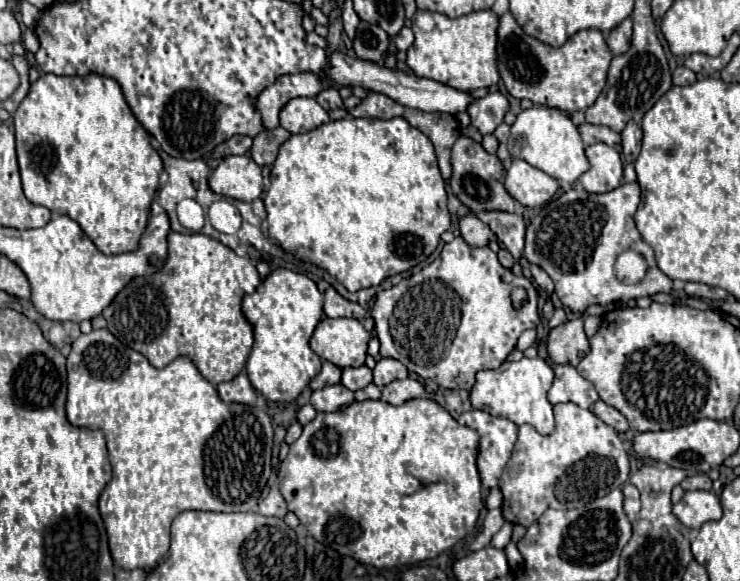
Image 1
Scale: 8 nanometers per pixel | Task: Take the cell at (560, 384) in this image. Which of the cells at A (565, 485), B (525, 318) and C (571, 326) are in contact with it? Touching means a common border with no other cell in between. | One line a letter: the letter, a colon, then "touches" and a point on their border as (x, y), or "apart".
A: touches (572, 403)
B: apart
C: touches (565, 363)

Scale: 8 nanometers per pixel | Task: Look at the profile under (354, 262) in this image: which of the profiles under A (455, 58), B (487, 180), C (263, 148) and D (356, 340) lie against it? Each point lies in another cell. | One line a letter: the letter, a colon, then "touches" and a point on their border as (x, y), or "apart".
A: apart
B: touches (447, 189)
C: touches (279, 148)
D: apart

